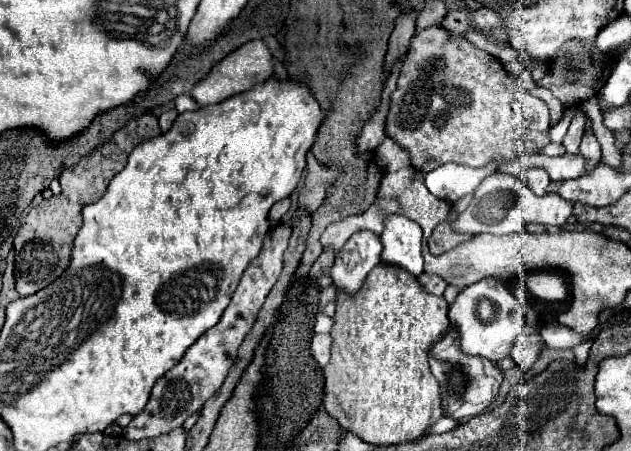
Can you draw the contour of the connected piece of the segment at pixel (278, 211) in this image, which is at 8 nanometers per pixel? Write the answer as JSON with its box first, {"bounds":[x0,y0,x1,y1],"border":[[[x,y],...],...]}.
{"bounds":[268,199,290,221],"border":[[[282,199],[282,201],[278,201],[278,203],[270,209],[268,219],[272,219],[272,221],[280,221],[280,219],[286,215],[288,209],[290,209],[290,199]]]}

